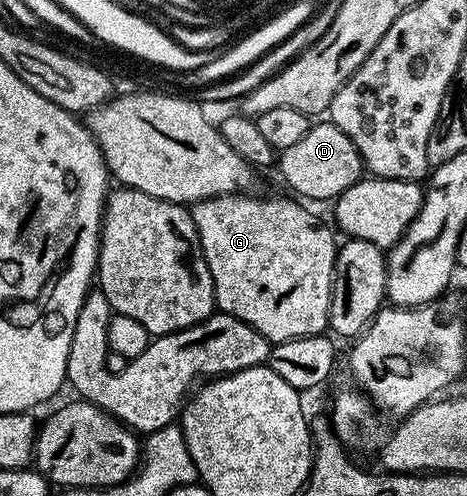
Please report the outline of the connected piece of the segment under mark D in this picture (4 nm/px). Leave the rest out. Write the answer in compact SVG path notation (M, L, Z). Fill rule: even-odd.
M323 121L315 122L296 141L296 145L288 145L276 159L277 170L282 170L282 179L295 191L295 196L306 199L327 199L333 201L344 193L352 185L356 185L359 179L363 178L364 168L362 158L352 145L348 133L344 133L336 124ZM306 198L306 199L305 199Z

